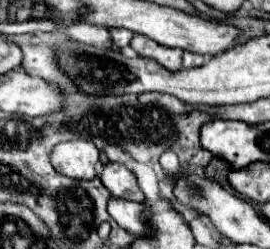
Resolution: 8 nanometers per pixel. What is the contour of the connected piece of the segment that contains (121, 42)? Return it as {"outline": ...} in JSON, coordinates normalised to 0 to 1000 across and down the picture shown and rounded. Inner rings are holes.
{"outline":[[[407,116],[407,149],[415,149],[415,173],[430,197],[452,197],[467,189],[481,165],[489,165],[489,124],[474,116]]]}

